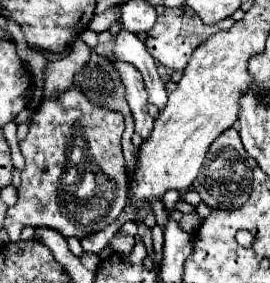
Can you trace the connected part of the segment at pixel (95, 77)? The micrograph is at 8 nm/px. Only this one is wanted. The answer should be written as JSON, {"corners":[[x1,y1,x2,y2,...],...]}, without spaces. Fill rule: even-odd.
{"corners":[[97,52,91,54,89,62,75,76,75,86,79,86,93,104,99,104,123,114,125,118,123,140,131,140,135,132,133,130,135,124,133,124,133,116,125,98,125,88,121,84,123,82,115,64,107,56,101,56]]}

